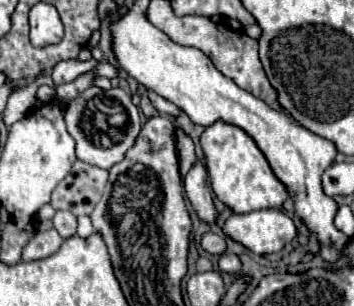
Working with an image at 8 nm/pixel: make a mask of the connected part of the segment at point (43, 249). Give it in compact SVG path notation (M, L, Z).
M55 228L47 230L47 232L37 232L25 244L21 258L23 260L41 260L41 258L47 258L47 256L55 254L61 244L63 244L63 238L59 236L59 232Z

